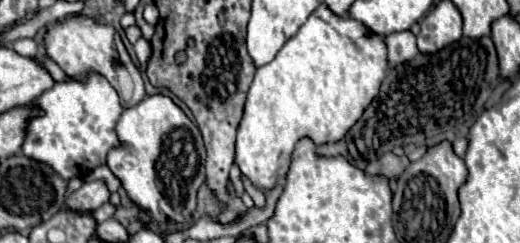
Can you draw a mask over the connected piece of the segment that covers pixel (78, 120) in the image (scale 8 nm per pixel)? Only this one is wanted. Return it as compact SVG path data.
M90 74L84 84L74 78L56 82L52 90L46 90L36 98L36 104L44 110L44 116L30 120L22 152L38 162L50 164L62 178L70 180L92 172L106 162L108 150L118 146L116 122L122 114L122 106L116 90L104 76Z

